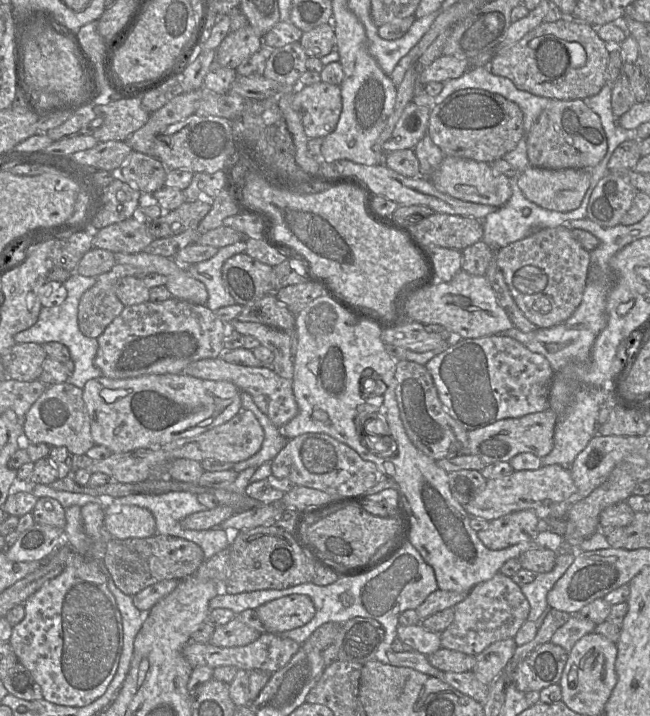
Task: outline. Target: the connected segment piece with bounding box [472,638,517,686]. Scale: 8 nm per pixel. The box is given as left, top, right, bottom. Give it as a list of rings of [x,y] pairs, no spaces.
[[[508,638],[494,642],[476,655],[476,664],[472,669],[476,678],[489,686],[510,661],[516,647],[514,638]]]

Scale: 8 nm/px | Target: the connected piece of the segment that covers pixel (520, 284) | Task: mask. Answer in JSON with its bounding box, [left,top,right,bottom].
[495,226,590,328]

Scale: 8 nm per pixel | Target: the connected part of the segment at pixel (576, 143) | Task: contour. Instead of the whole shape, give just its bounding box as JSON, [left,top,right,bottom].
[527,100,608,170]

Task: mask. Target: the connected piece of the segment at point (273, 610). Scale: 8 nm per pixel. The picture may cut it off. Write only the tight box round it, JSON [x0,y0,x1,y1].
[257,594,315,634]

